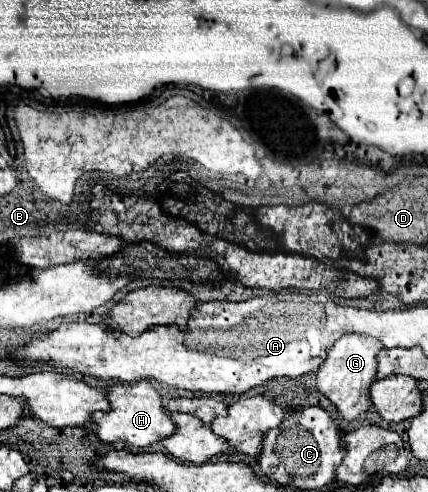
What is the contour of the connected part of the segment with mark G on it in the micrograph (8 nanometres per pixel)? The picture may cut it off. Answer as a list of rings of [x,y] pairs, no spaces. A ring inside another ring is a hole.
[[[354,333],[344,335],[330,349],[324,365],[316,373],[318,391],[334,403],[334,407],[338,409],[338,413],[346,421],[358,419],[372,405],[368,401],[368,385],[376,379],[376,355],[378,355],[380,349],[382,349],[382,345],[376,339],[360,337],[360,335],[354,335]]]

